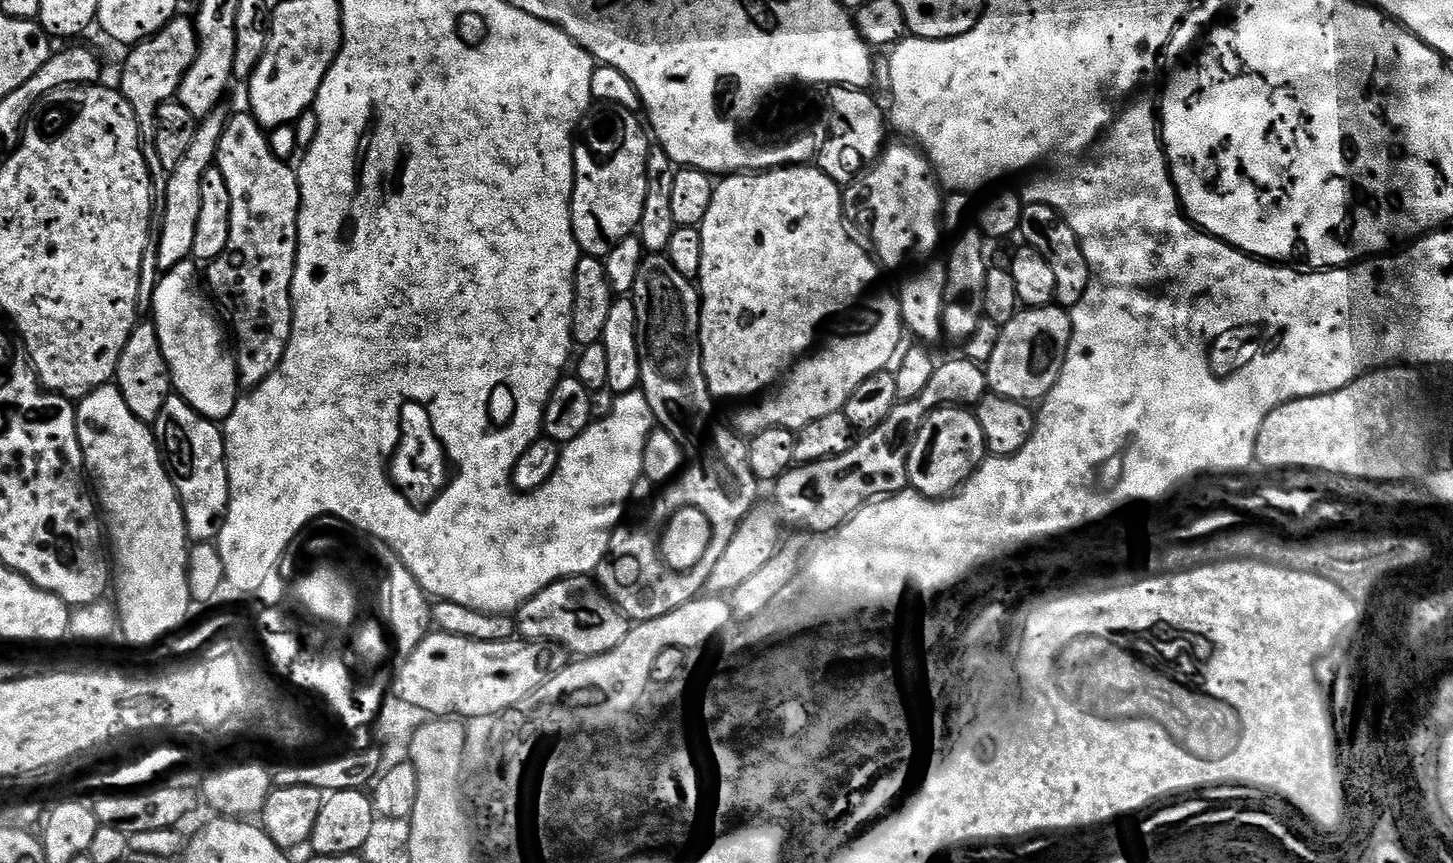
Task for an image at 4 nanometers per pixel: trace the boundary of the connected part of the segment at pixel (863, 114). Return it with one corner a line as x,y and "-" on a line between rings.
832,86
827,89
828,108
832,111
832,121
828,124
828,137
819,141
814,157
815,167
820,168
835,184
847,186
848,183
868,165
880,157
886,147
884,140
884,124
886,128
886,112
871,96
871,91
859,88

